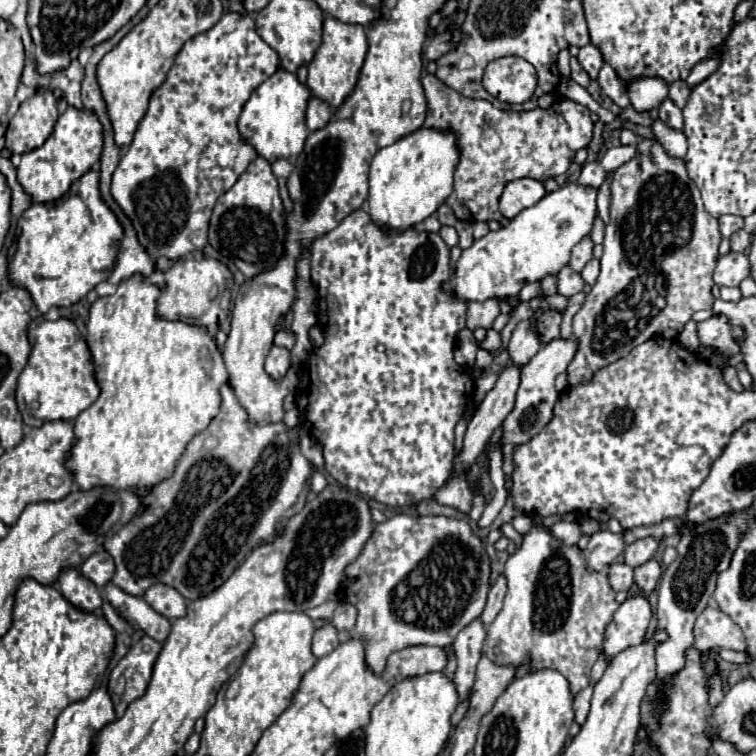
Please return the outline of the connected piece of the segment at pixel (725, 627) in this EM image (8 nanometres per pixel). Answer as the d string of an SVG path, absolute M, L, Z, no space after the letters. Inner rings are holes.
M707 607L697 617L693 633L695 633L695 649L697 651L709 651L711 647L745 651L743 631L719 607Z

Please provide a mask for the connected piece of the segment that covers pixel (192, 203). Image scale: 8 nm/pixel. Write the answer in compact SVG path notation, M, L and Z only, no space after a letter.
M225 13L213 29L195 35L177 53L167 79L153 91L149 109L135 131L133 143L125 149L111 181L111 195L115 203L129 217L141 247L153 261L159 257L177 261L207 245L211 209L215 207L219 195L229 191L237 183L239 175L257 157L255 149L239 137L239 111L251 97L251 91L255 91L259 83L267 81L277 69L279 57L257 35L253 17L239 13Z

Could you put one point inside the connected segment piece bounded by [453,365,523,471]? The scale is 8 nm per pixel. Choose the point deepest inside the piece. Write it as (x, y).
(497, 404)

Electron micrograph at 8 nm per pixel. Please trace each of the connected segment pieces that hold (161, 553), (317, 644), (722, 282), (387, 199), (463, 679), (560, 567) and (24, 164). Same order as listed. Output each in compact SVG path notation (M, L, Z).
M223 383L219 391L223 399L219 415L203 433L189 441L173 477L151 489L141 499L137 515L103 545L115 561L115 575L111 583L129 595L141 597L143 591L155 583L177 589L187 601L209 595L231 577L231 571L247 559L251 549L271 543L283 535L287 519L297 515L305 505L313 467L299 451L297 433L285 423L253 423L229 383Z
M327 623L323 629L317 629L315 631L315 637L313 637L313 645L311 645L311 651L317 659L325 657L329 651L333 651L335 647L339 645L339 639L337 639L337 629Z
M729 251L719 257L719 263L713 271L713 281L719 287L737 287L745 277L749 277L749 259L745 253Z
M417 129L397 143L377 151L369 173L367 213L373 223L385 231L407 231L431 217L453 191L453 169L459 151L453 133L435 129Z
M479 619L467 625L453 643L453 651L457 657L455 687L457 687L459 701L465 701L471 693L475 681L475 667L483 655L483 643L485 643L485 629Z
M535 525L533 531L529 531L523 537L523 545L515 551L515 555L509 557L505 565L505 579L507 579L509 591L505 595L503 609L499 611L495 621L489 625L487 657L503 665L521 665L527 653L531 653L531 667L557 669L559 673L567 677L573 695L579 689L587 687L591 667L601 653L603 631L613 619L613 613L619 609L619 603L615 601L615 593L611 585L607 583L607 573L589 573L585 569L583 551L579 551L577 545L565 547L563 543L553 539L547 529Z
M67 107L67 111L59 115L49 139L41 147L21 157L21 165L17 167L17 181L21 183L25 193L33 199L33 203L57 201L69 191L69 187L81 175L93 169L93 165L101 159L101 149L103 149L103 133L97 117L89 111Z

